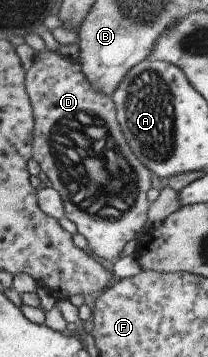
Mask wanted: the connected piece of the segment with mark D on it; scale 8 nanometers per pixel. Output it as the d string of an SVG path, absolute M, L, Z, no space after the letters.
M42 45L36 47L34 53L33 63L30 68L25 72L25 85L26 93L29 97L29 102L33 113L33 140L31 141L31 158L39 163L39 168L42 173L46 175L50 181L50 185L54 188L54 191L58 192L63 205L63 215L68 218L76 226L76 231L80 234L87 243L87 248L100 259L106 259L114 263L120 258L120 252L124 249L124 245L132 239L136 239L138 231L145 225L147 211L149 208L148 199L146 199L146 191L150 188L150 172L140 160L128 149L126 141L124 141L120 129L118 129L118 123L114 119L114 105L110 98L105 95L99 94L91 85L86 81L86 78L82 75L80 64L69 61L66 57L61 57L58 53L47 50L44 51Z

